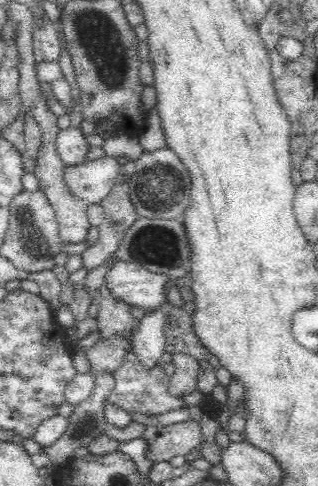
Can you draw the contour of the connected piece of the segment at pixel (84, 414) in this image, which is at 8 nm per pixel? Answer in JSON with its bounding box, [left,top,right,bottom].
[42,373,146,468]

